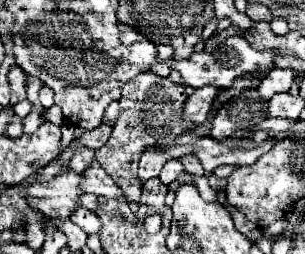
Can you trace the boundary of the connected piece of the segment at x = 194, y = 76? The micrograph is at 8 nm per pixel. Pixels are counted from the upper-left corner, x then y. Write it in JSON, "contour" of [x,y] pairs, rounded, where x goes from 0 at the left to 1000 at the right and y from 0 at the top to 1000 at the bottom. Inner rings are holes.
{"contour":[[[767,138],[748,154],[748,169],[734,161],[702,209],[630,209],[616,232],[544,232],[544,248],[557,256],[557,272],[577,272],[597,287],[597,311],[610,335],[636,343],[636,350],[656,350],[656,343],[675,343],[675,335],[708,335],[721,350],[741,350],[741,343],[761,343],[761,319],[767,303],[787,303],[787,295],[807,295],[807,287],[826,287],[852,264],[885,264],[898,248],[898,201],[839,201],[813,177],[813,161],[793,146],[793,138]]]}

